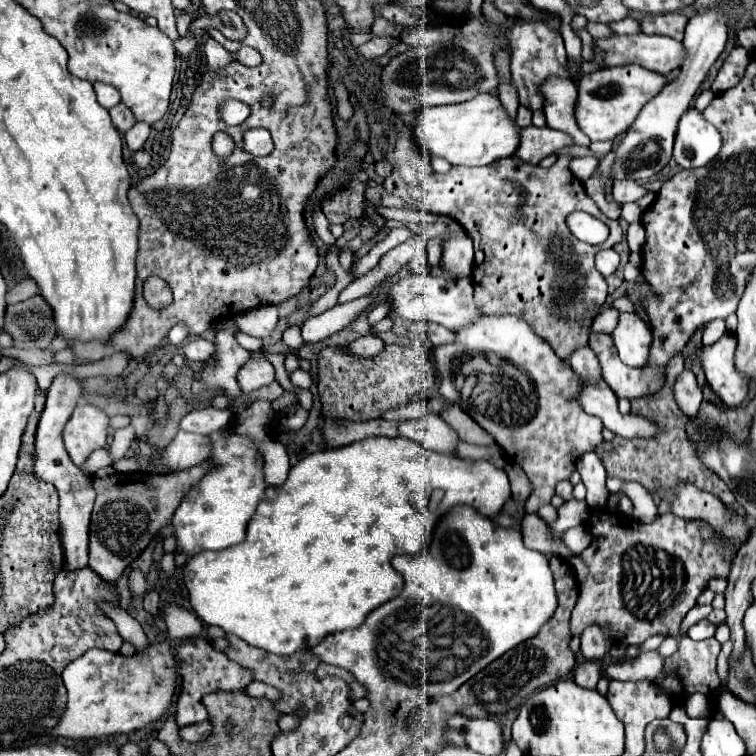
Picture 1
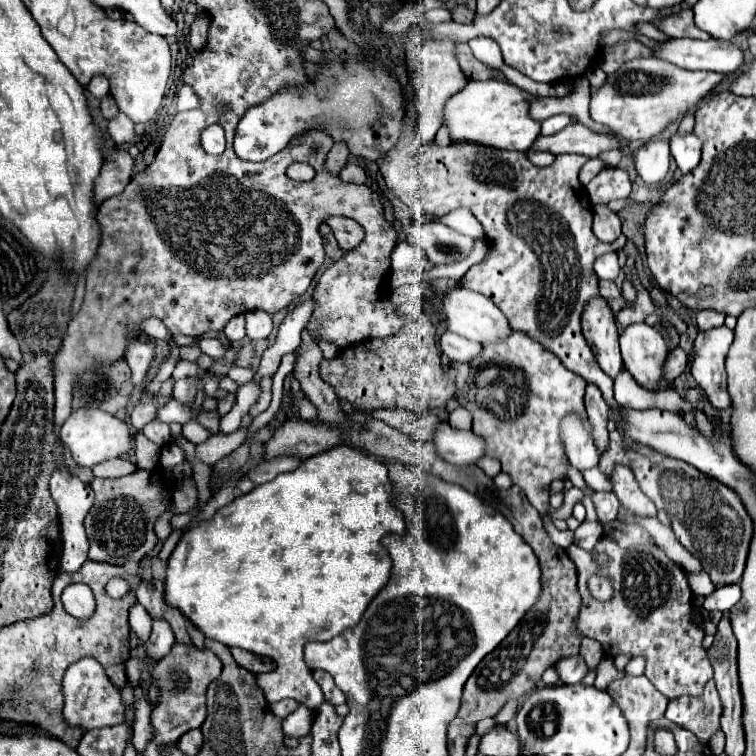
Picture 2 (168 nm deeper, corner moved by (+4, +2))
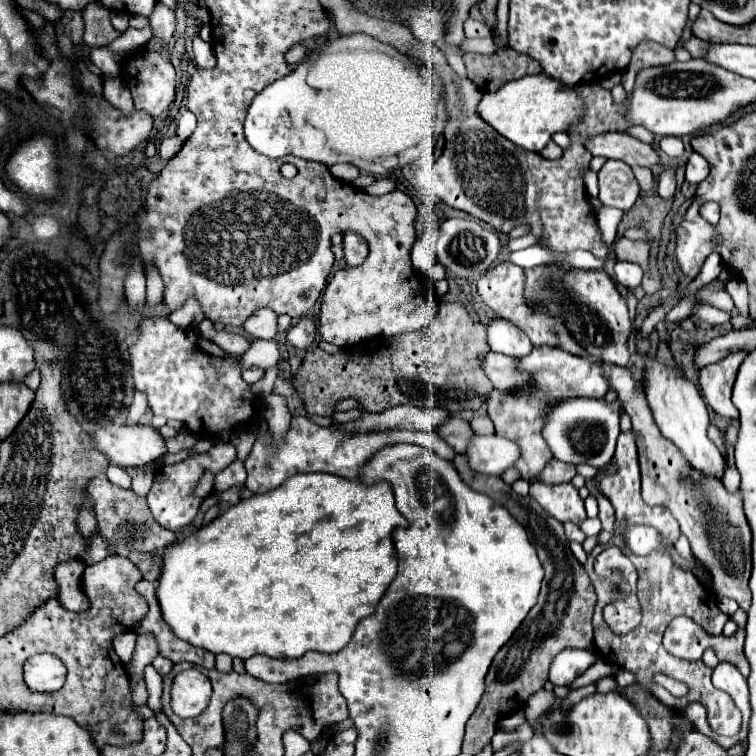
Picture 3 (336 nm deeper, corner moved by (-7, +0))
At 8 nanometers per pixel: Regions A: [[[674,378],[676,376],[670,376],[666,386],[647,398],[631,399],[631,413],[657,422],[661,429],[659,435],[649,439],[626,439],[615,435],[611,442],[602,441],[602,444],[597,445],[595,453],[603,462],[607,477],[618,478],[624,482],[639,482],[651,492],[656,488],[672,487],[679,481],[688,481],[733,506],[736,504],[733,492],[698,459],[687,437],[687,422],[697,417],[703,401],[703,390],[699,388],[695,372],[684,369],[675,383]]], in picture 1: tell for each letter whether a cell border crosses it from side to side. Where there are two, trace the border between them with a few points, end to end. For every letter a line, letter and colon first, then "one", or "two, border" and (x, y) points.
A: two, border (674, 383), (672, 385), (673, 398), (678, 407), (691, 418)

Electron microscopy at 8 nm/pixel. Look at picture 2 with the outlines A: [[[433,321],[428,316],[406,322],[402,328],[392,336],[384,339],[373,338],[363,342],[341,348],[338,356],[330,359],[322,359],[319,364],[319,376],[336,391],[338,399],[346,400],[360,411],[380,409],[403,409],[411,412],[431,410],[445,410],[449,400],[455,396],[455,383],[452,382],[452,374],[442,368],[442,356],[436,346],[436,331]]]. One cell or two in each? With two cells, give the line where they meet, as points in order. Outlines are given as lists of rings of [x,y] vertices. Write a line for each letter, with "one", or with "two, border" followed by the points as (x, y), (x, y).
A: one

